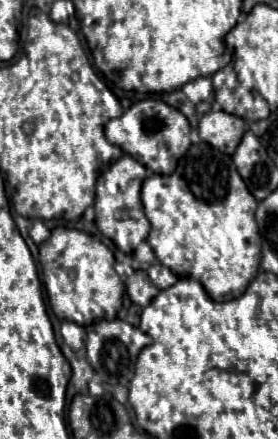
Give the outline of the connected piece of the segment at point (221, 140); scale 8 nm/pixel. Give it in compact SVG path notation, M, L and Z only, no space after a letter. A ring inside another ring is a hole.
M209 111L199 121L199 137L211 147L223 151L225 155L233 155L245 133L245 121L237 115L229 115L225 111Z

